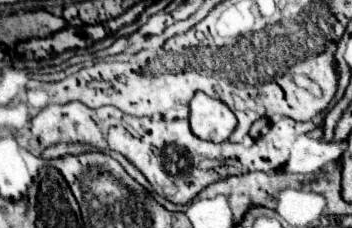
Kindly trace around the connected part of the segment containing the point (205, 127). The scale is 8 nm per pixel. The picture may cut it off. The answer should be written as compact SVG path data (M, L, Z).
M198 91L190 101L190 125L192 133L208 141L226 141L236 127L236 115L232 109L202 91Z

